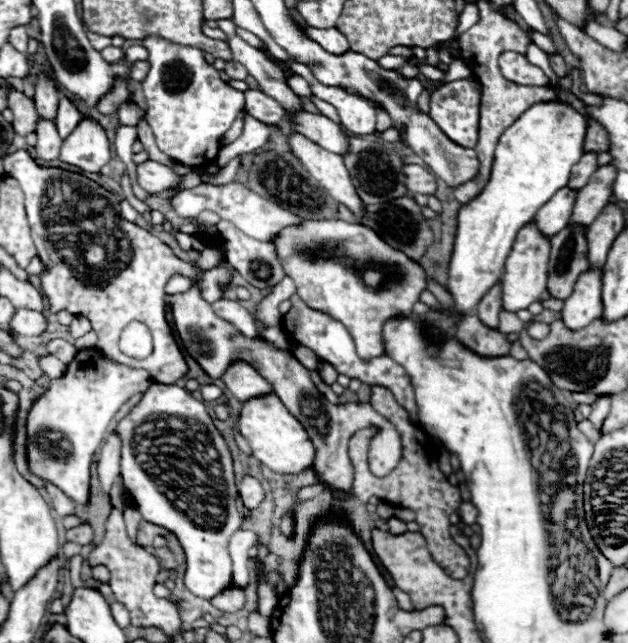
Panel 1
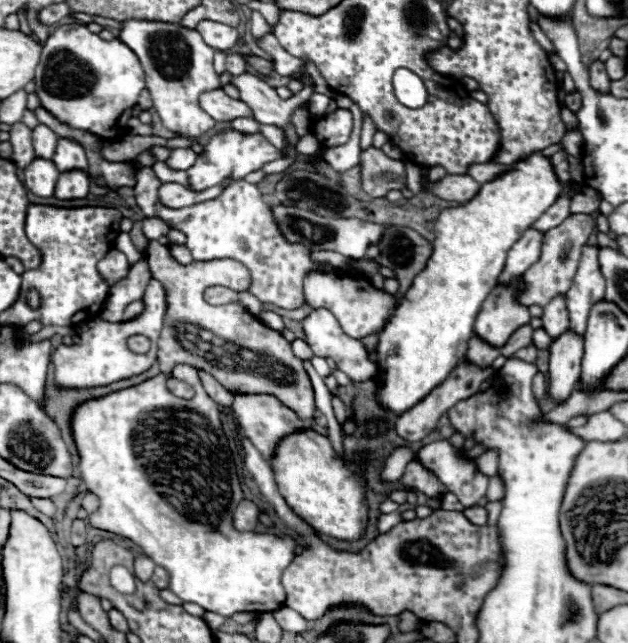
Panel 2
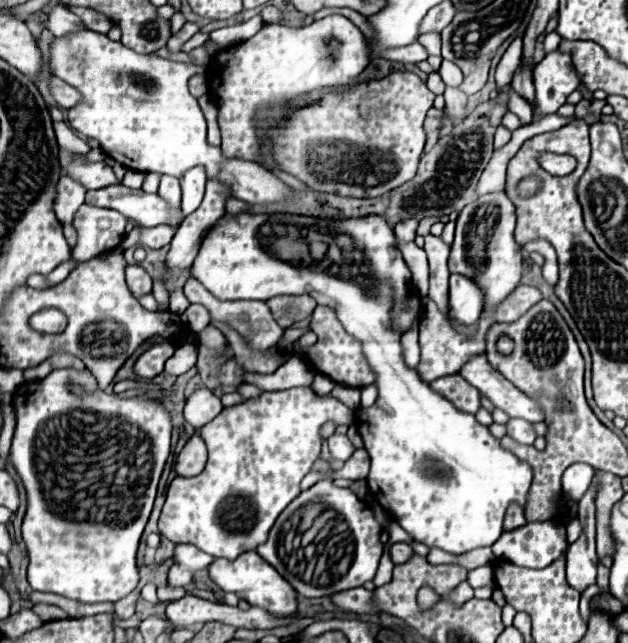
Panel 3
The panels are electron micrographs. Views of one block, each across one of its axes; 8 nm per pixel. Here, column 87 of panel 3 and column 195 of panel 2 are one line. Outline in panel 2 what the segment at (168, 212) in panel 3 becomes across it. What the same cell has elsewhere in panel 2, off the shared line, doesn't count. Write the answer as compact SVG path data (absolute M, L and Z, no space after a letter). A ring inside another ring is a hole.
M162 184L162 188L158 190L158 202L166 208L184 208L184 206L192 206L196 202L204 202L204 200L214 200L214 198L222 194L225 187L218 184L214 188L202 190L202 192L192 192L182 188L180 184Z

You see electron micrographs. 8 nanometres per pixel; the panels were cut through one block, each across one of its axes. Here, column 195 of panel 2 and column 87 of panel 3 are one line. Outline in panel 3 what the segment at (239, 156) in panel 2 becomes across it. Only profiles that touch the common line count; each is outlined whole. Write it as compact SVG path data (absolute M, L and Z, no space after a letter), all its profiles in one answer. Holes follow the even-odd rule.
M60 150L60 162L62 162L62 172L76 178L78 182L82 182L88 190L98 190L98 188L106 188L106 186L114 186L118 184L118 178L114 174L114 170L110 166L106 166L104 162L94 162L94 164L70 164L68 162L68 152Z

